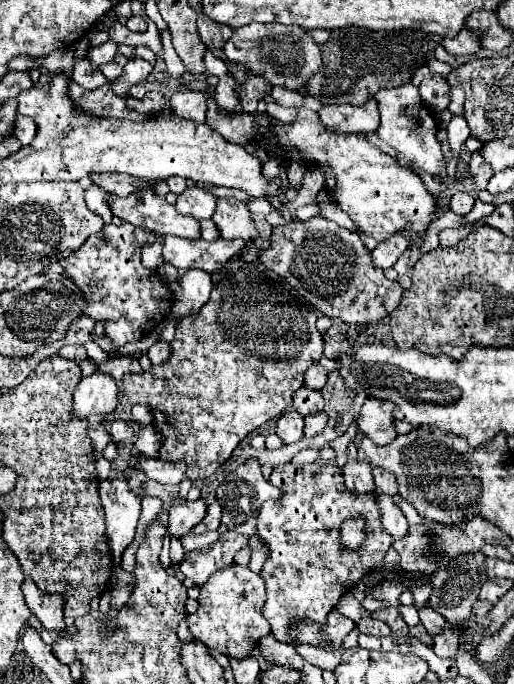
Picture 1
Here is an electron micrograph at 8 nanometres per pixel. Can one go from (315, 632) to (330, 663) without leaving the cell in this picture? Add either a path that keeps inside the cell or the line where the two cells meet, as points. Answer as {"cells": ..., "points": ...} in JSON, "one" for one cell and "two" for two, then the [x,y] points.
{"cells":"two","points":[[296,644],[309,644],[312,646],[323,647],[323,649],[327,650],[341,649],[342,647]]}

